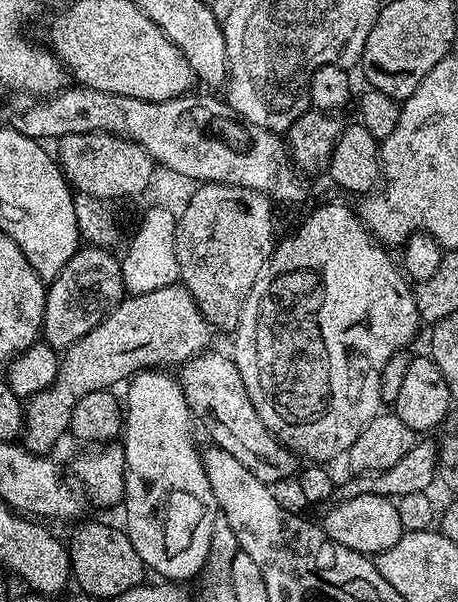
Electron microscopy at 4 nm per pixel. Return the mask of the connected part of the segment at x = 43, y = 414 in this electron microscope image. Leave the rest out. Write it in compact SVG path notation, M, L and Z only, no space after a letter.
M182 282L170 284L161 290L153 290L149 294L140 296L127 296L119 301L116 306L96 328L85 338L77 341L72 348L62 353L59 361L59 373L53 382L44 392L30 397L25 404L25 427L21 433L21 443L24 448L37 453L38 456L45 456L54 453L55 443L64 435L68 435L71 427L71 415L73 406L79 397L85 394L93 394L97 390L111 390L124 382L130 381L136 372L143 370L163 370L167 364L182 366L188 360L199 356L202 352L212 347L211 335L213 329L211 324L203 317L203 312L197 306L193 294L189 292Z

